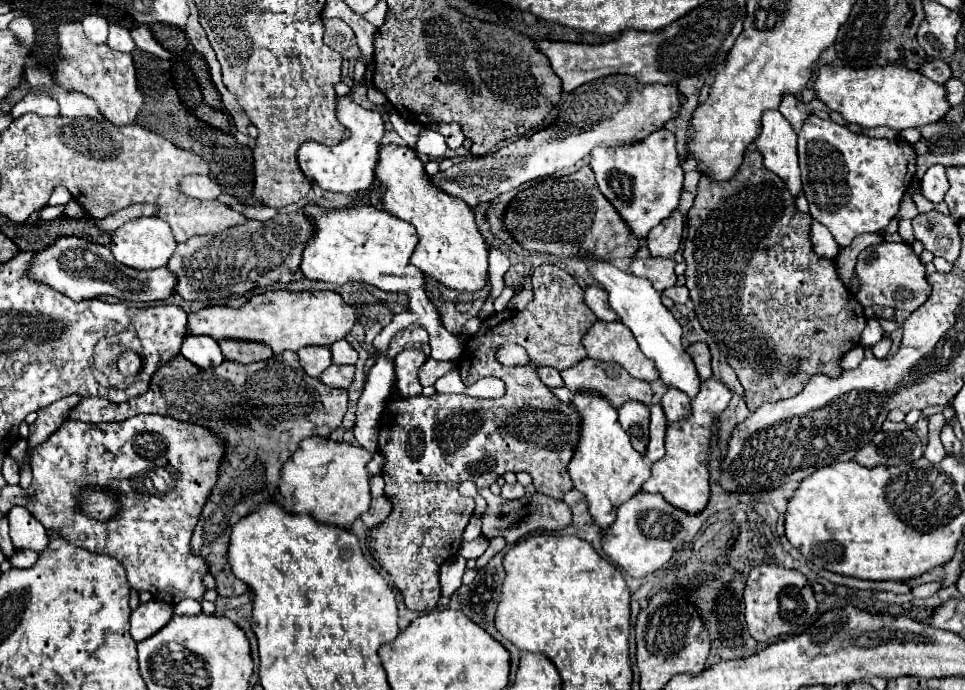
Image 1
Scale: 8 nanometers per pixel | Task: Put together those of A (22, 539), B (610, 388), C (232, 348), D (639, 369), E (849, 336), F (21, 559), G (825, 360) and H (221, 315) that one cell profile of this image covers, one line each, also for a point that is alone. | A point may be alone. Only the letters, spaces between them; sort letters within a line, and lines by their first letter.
A
B
C
D
E G
F
H

